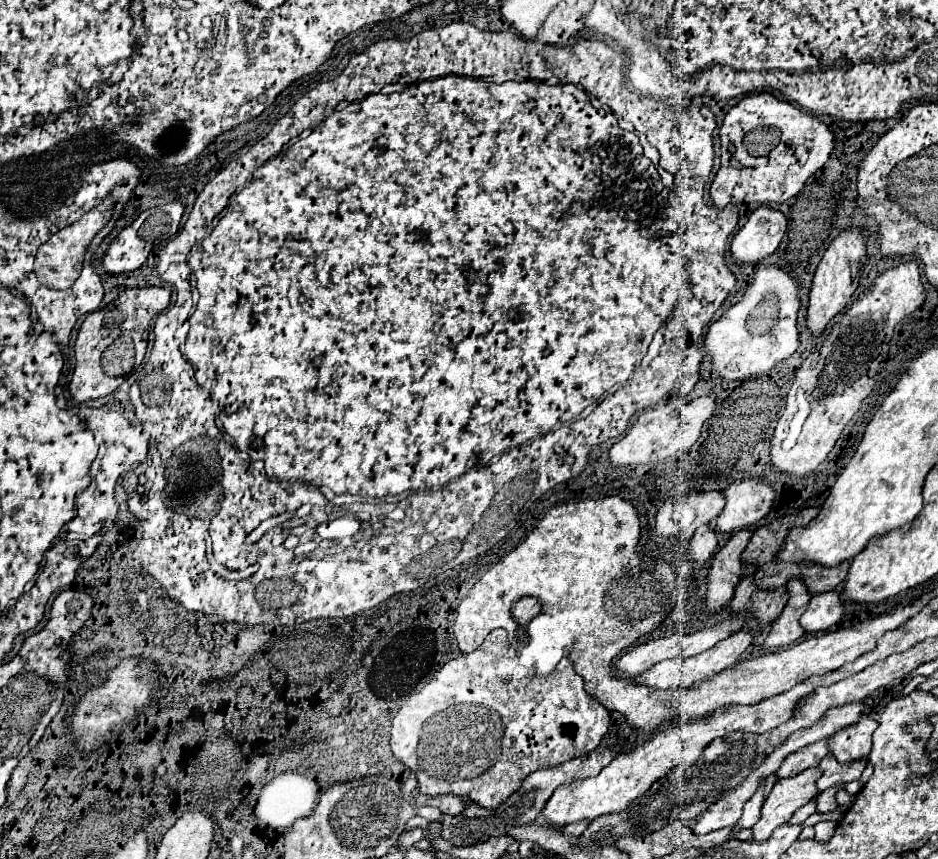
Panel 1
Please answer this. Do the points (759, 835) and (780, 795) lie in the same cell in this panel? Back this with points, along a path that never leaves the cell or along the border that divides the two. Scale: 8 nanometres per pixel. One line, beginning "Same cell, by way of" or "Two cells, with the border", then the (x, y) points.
Same cell, by way of (772, 810)

